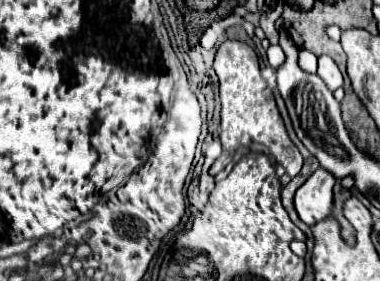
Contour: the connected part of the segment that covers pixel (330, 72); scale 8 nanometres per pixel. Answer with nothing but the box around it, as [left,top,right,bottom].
[317,56,343,92]

